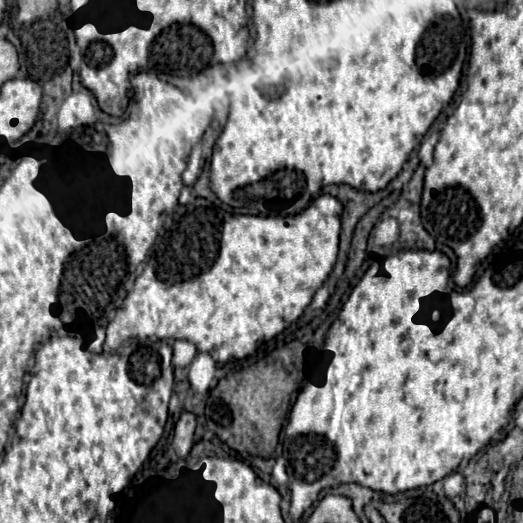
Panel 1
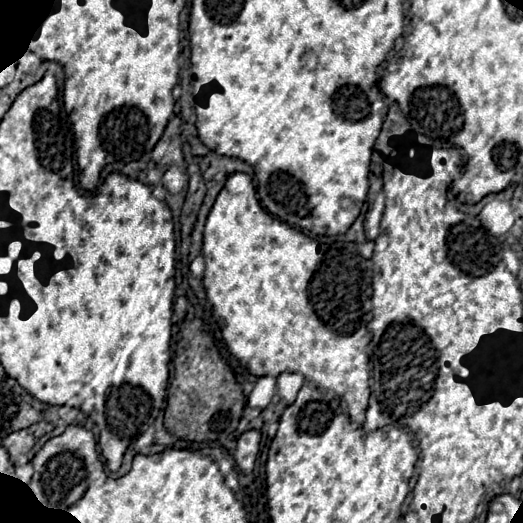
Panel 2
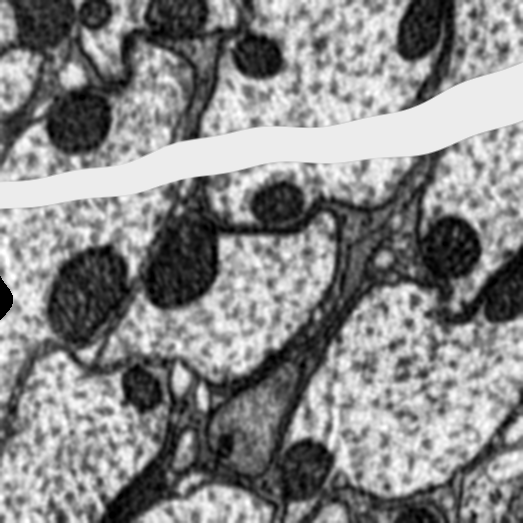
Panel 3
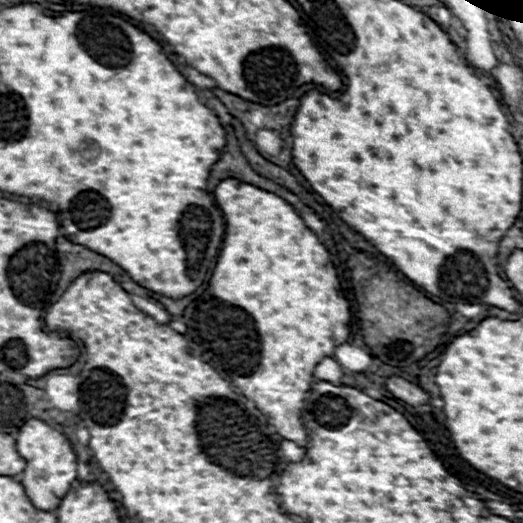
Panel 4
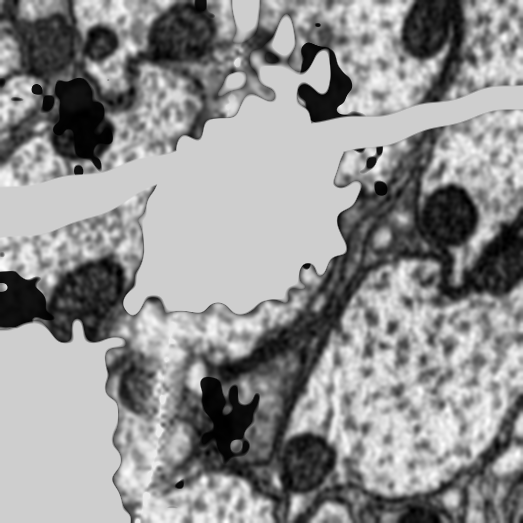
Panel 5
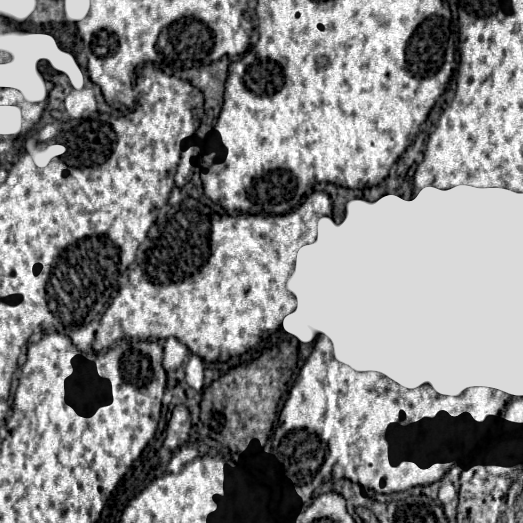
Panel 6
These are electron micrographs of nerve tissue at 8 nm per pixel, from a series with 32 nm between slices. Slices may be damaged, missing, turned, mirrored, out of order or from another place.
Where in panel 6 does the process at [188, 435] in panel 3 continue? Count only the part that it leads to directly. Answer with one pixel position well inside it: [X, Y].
[179, 426]

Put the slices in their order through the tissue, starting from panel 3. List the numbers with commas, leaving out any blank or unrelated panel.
3, 6, 2, 5, 4, 1

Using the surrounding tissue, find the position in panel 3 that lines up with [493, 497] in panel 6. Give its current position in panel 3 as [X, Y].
[495, 503]

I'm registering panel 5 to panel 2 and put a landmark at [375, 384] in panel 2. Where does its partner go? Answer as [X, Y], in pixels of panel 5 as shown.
[102, 327]

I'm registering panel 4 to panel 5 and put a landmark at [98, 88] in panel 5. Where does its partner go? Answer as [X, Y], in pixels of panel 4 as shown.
[57, 368]

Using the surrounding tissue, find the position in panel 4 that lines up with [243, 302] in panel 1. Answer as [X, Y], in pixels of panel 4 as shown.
[297, 298]

